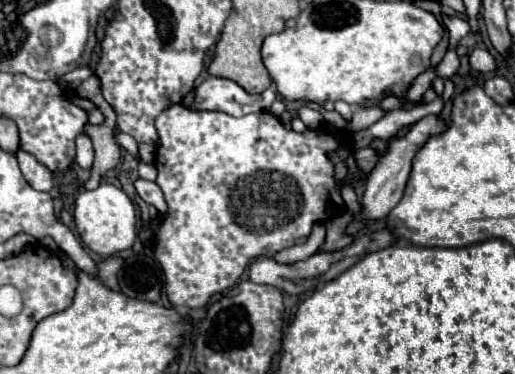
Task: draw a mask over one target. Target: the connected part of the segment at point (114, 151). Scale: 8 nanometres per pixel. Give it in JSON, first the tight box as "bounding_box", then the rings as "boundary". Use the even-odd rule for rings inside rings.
{"bounding_box":[84,118,122,190],"boundary":[[[104,118],[102,124],[98,126],[92,126],[92,124],[86,124],[86,130],[84,130],[92,144],[94,144],[94,164],[92,164],[92,176],[90,180],[84,184],[86,190],[94,190],[98,184],[100,184],[100,178],[118,166],[120,158],[122,158],[122,150],[120,146],[116,144],[114,140],[114,122]]]}

